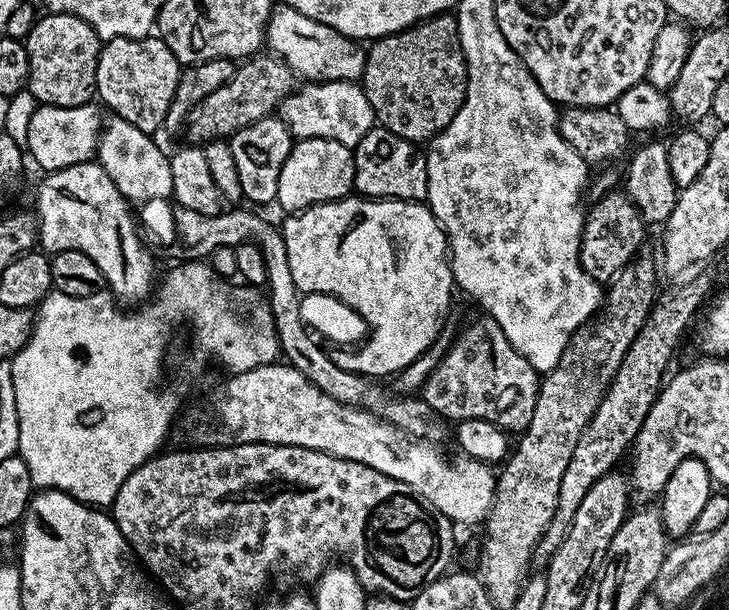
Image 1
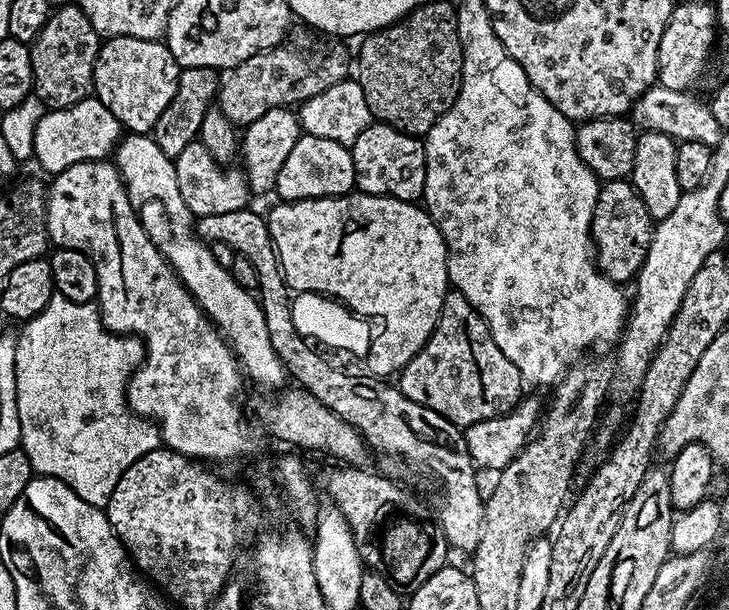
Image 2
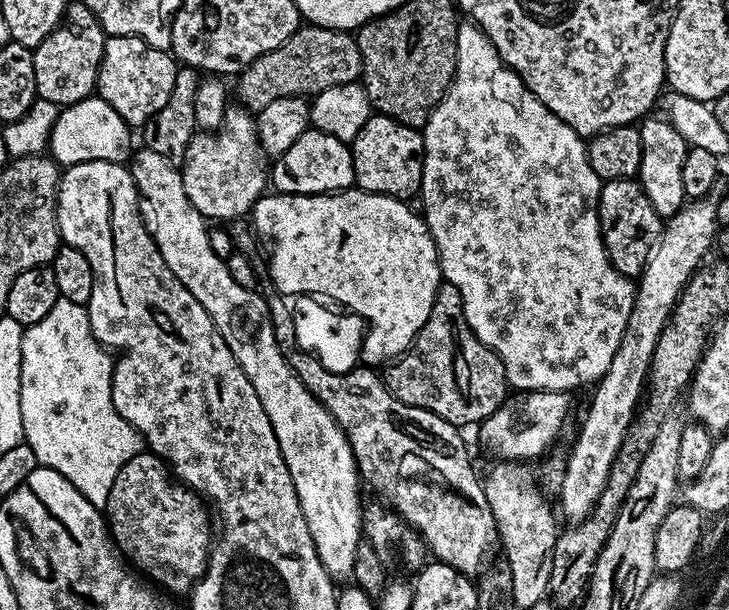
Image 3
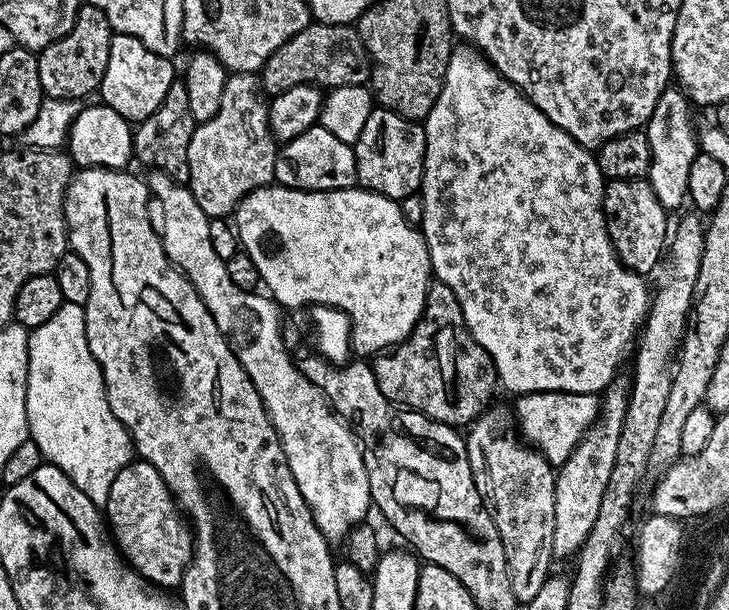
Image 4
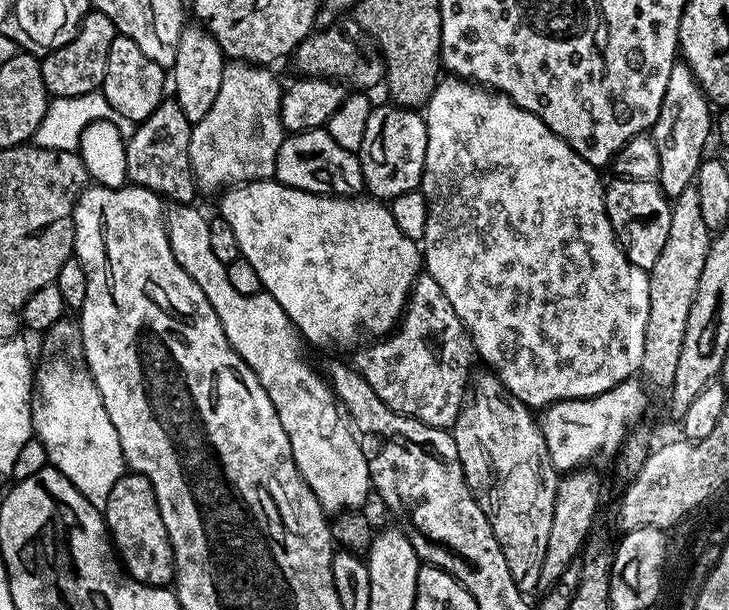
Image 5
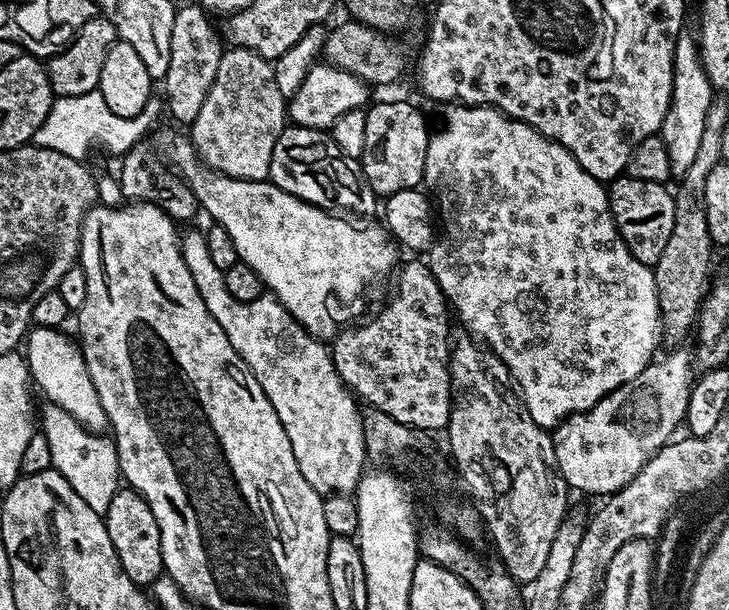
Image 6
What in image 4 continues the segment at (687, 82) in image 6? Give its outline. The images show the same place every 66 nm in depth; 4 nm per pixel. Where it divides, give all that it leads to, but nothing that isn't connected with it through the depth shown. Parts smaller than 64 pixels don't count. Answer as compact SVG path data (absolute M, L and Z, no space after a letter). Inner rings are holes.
M669 86L658 98L654 114L646 125L650 142L650 166L646 177L648 185L654 190L654 198L662 202L666 210L680 208L688 200L690 166L698 151L698 136L692 132L692 116L688 113L690 101L679 87Z

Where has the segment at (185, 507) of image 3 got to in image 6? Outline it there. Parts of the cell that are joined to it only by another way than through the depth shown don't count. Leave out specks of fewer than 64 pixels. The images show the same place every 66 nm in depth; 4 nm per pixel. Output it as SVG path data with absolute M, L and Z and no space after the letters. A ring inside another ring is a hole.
M121 487L114 494L114 502L110 502L110 510L103 513L103 518L110 534L110 542L114 542L114 550L125 574L141 586L151 586L161 579L164 562L160 531L158 522L154 522L154 512L150 510L143 496L133 488Z

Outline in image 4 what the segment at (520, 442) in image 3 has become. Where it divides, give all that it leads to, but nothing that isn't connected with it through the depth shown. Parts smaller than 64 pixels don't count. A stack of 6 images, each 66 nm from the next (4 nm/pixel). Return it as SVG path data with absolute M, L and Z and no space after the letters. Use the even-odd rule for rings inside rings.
M525 392L517 395L515 400L514 415L519 435L537 452L544 453L553 466L564 464L566 458L570 458L578 442L600 414L600 400L591 392Z

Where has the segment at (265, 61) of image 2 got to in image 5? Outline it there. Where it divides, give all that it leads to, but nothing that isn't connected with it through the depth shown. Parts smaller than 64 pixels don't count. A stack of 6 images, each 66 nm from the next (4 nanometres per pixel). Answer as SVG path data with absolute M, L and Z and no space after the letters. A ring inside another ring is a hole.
M351 18L337 19L328 29L313 31L301 44L296 47L290 57L290 63L297 68L301 77L319 76L326 80L343 82L356 90L368 90L376 83L384 80L384 58L376 41L358 26L358 22Z

